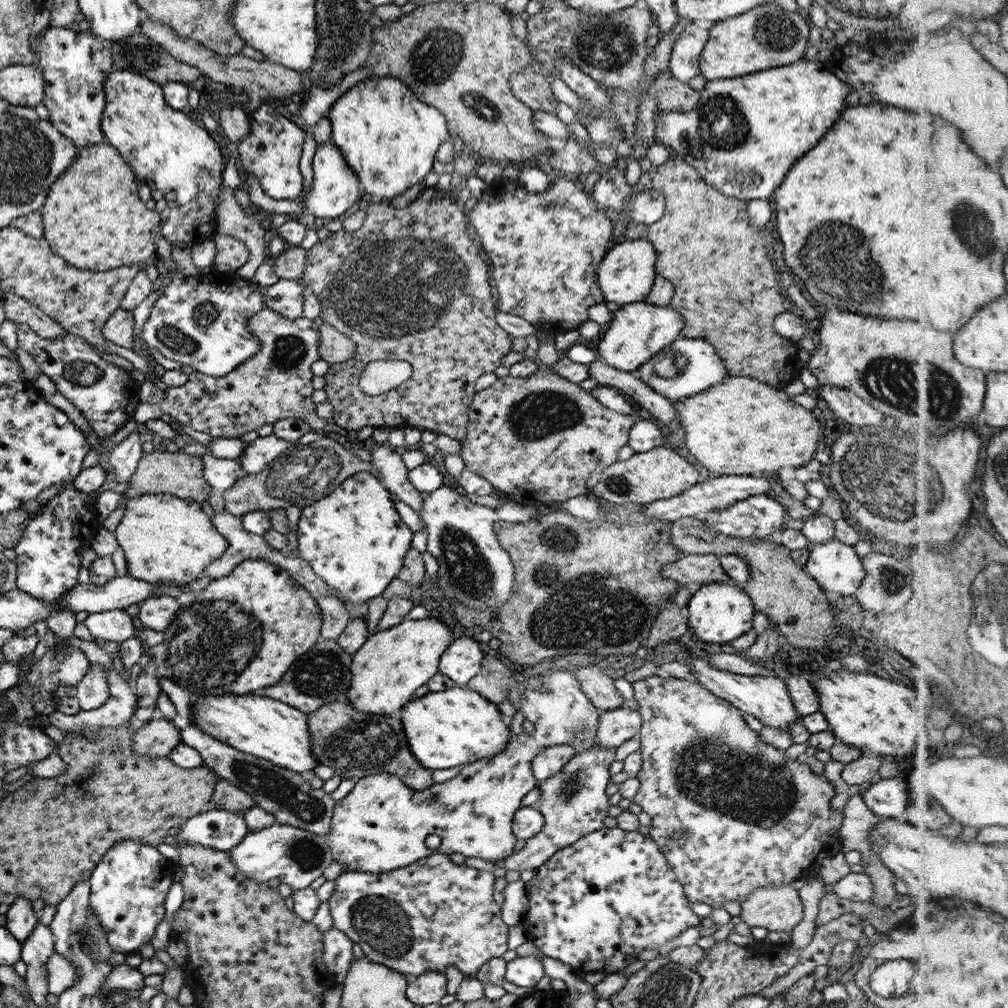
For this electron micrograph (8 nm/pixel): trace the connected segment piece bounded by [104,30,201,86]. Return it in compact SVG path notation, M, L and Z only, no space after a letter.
M138 30L133 31L133 34L129 34L129 38L125 38L125 40L121 40L121 42L104 44L105 48L107 48L108 52L111 54L112 66L116 70L141 75L159 86L172 81L185 84L191 83L201 76L197 68L189 66L184 62L174 60L161 45L141 35Z

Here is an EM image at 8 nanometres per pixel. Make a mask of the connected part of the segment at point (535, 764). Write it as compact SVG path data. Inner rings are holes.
M566 744L545 745L530 760L531 772L536 782L541 782L564 767L566 760L575 753L574 747Z

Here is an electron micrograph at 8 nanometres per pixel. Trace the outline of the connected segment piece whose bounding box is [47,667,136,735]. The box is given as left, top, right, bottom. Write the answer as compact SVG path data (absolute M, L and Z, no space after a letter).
M103 667L108 686L107 700L97 709L68 715L57 710L49 713L48 722L62 733L81 734L87 728L97 732L101 727L113 728L125 721L132 721L136 696L114 667Z

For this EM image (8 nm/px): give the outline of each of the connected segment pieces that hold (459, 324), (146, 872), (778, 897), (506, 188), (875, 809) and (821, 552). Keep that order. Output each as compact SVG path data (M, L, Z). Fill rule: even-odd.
M433 186L424 187L417 197L400 211L388 208L383 202L375 200L364 200L364 219L359 229L347 231L340 229L336 232L330 232L324 240L318 240L311 249L306 250L305 266L299 282L305 287L305 292L312 293L320 304L320 315L322 322L328 324L344 334L354 344L353 354L343 362L330 363L328 371L323 374L324 385L322 391L326 394L326 401L333 407L330 418L333 422L343 428L348 433L357 433L364 427L382 426L389 428L417 428L431 430L434 433L445 434L449 438L460 441L466 433L466 424L468 423L469 405L471 404L474 392L474 380L484 374L493 373L493 370L499 366L499 360L510 351L511 337L496 323L490 288L485 288L485 304L481 304L481 284L463 284L467 278L467 270L471 272L469 266L477 260L479 264L480 257L477 255L476 247L469 239L469 232L465 229L465 220L463 219L463 209L455 205L449 196L446 187ZM374 360L399 360L409 363L411 372L409 378L404 380L401 385L378 394L374 397L368 397L360 391L358 380L361 371L368 362Z
M135 841L114 844L93 867L88 876L90 893L86 907L98 918L112 952L121 952L124 955L134 950L137 952L142 943L150 942L155 926L164 917L163 899L173 883L171 878L174 867L173 861L163 857L155 847Z
M789 883L754 888L740 902L740 917L747 926L761 926L769 932L790 932L802 917L802 904Z
M499 177L487 184L474 207L467 213L471 230L477 234L493 266L491 278L499 293L499 311L519 316L541 332L563 334L588 320L587 309L590 306L604 302L594 281L594 274L596 265L607 251L613 226L586 188L566 177L557 177L542 193L533 194L519 182L513 183Z
M895 766L889 779L876 777L871 781L869 788L861 793L864 805L877 816L883 818L902 818L911 793L900 771Z
M837 540L813 544L802 568L825 592L853 595L865 577L861 560L852 546Z

